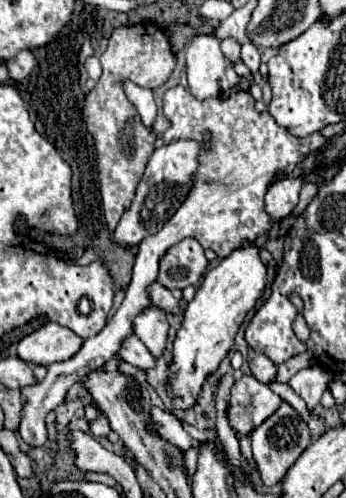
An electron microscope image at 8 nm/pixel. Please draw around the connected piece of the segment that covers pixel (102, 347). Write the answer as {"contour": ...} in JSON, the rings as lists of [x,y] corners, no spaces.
{"contour":[[[177,85],[169,89],[163,97],[163,115],[171,121],[171,127],[163,133],[165,143],[177,139],[195,139],[201,143],[203,133],[209,131],[211,149],[205,151],[205,147],[201,147],[197,181],[181,209],[177,209],[177,213],[163,225],[159,233],[139,243],[139,253],[133,265],[133,277],[117,313],[107,321],[101,333],[83,341],[83,347],[77,355],[73,355],[69,361],[49,365],[45,379],[23,391],[25,405],[19,433],[21,439],[31,447],[43,447],[47,443],[45,415],[63,403],[67,389],[77,381],[77,377],[81,377],[85,369],[103,367],[103,363],[117,353],[121,341],[133,333],[133,317],[141,313],[141,309],[149,307],[147,287],[157,279],[161,253],[165,253],[165,249],[177,245],[185,237],[197,239],[203,249],[213,249],[219,259],[229,257],[245,243],[255,243],[271,229],[271,219],[263,209],[263,197],[271,181],[275,181],[279,173],[285,173],[289,165],[295,167],[301,159],[301,153],[305,159],[309,153],[319,151],[327,143],[321,133],[313,133],[303,139],[293,137],[287,129],[279,127],[267,111],[259,113],[255,109],[255,99],[249,91],[235,91],[225,97],[195,99],[189,91]]]}

